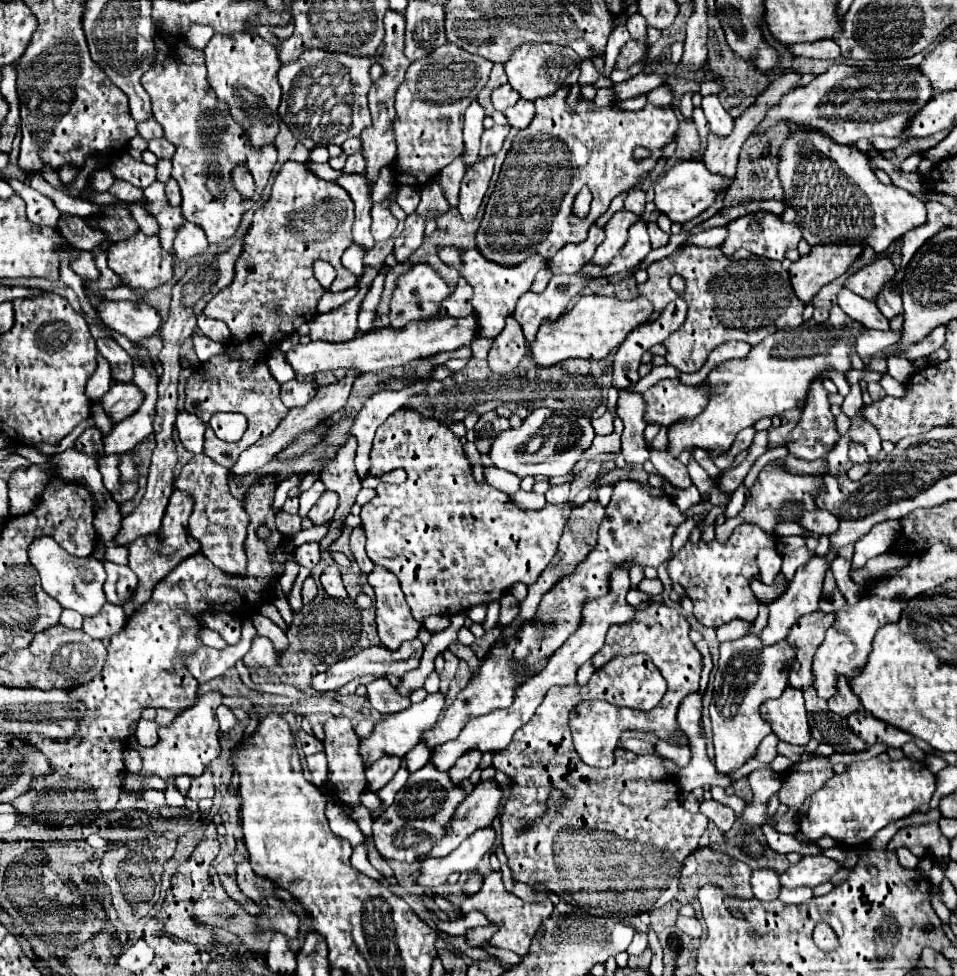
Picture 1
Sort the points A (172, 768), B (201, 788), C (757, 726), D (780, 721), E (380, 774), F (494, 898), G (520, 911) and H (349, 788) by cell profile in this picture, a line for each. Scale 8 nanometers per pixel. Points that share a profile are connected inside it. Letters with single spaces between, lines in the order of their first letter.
A
B
C
D
E
F G
H

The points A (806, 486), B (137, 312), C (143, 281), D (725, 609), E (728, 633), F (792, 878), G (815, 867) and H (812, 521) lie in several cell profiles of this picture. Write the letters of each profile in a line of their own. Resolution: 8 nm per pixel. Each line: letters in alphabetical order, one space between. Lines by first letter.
A
B
C
D
E
F G
H

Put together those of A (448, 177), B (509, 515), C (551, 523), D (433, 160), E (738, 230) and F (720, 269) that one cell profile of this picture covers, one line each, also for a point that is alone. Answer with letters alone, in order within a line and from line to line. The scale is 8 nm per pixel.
A
B C
D
E
F

